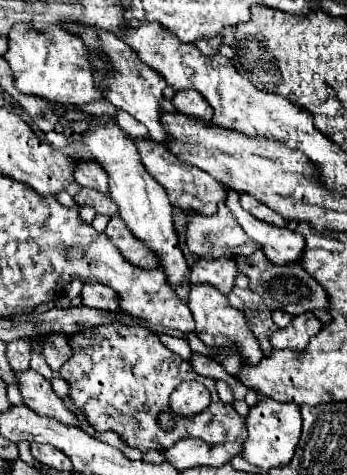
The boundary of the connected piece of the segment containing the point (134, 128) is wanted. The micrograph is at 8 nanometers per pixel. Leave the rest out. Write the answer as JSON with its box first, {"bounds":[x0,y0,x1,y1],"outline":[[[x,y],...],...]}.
{"bounds":[116,112,148,138],"outline":[[[118,112],[118,114],[116,114],[116,124],[118,124],[128,136],[132,136],[132,138],[146,138],[146,136],[148,136],[146,126],[142,126],[136,118],[132,118],[132,116],[126,114],[126,112]]]}

